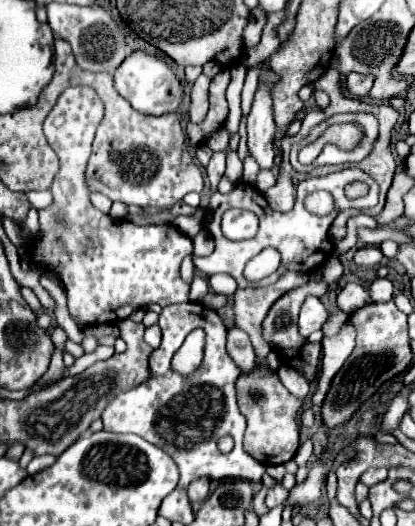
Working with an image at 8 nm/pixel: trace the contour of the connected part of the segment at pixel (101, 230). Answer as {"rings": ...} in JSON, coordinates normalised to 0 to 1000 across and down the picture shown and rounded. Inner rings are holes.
{"rings":[[[173,163],[145,179],[135,202],[111,221],[106,259],[145,304],[145,323],[120,354],[130,384],[92,399],[96,449],[67,471],[72,494],[101,502],[111,517],[125,517],[145,529],[164,563],[169,597],[198,608],[202,616],[275,616],[284,608],[308,605],[323,589],[371,574],[386,582],[453,574],[453,555],[458,555],[458,544],[434,529],[434,502],[448,487],[463,483],[463,456],[453,449],[434,445],[414,430],[371,430],[371,426],[333,430],[318,426],[313,418],[270,414],[265,407],[246,407],[241,399],[231,399],[217,384],[202,323],[217,300],[217,278],[246,217],[251,217],[251,198],[241,194],[241,186],[231,186],[231,175],[222,167]],[[140,407],[154,407],[154,426],[135,426]]]}

